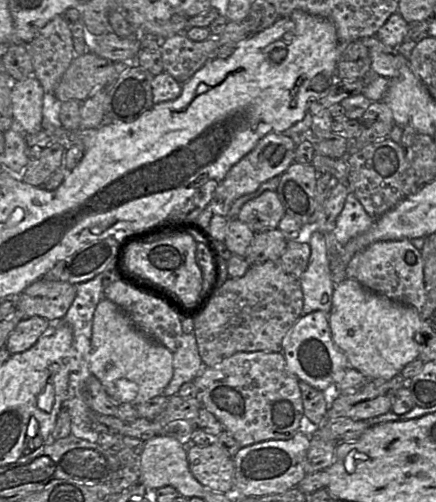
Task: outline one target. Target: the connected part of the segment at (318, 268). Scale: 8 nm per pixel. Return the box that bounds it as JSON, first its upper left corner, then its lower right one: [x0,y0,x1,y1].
[300,229,336,314]

